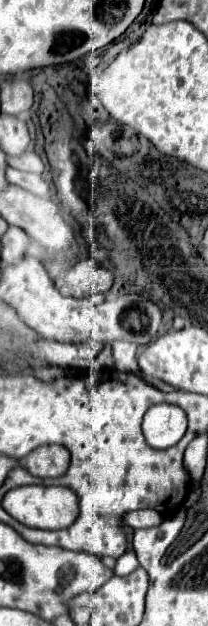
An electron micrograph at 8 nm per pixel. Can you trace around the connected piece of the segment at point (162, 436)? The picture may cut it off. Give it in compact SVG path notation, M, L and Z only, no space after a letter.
M154 404L144 414L142 432L152 448L164 450L177 444L187 430L187 416L174 404Z

